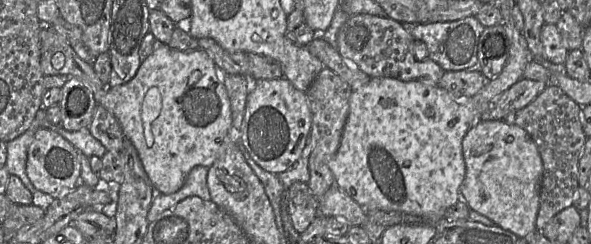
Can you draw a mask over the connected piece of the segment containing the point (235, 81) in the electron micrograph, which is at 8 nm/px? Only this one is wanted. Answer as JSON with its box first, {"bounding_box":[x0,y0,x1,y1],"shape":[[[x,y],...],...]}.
{"bounding_box":[224,73,256,143],"shape":[[[224,73],[224,85],[230,100],[232,113],[232,125],[228,138],[234,143],[241,139],[247,96],[256,81],[251,76],[244,77]]]}

